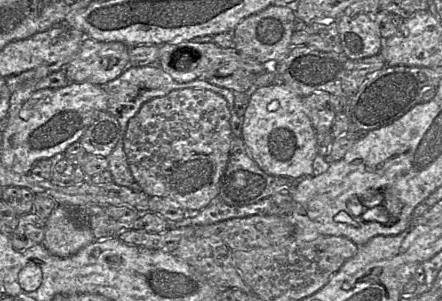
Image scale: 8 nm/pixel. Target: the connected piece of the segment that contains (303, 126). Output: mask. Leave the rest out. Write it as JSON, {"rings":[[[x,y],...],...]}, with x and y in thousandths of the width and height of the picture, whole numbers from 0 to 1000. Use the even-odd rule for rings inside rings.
{"rings":[[[638,272],[568,306],[545,455],[568,525],[602,578],[674,598],[710,578],[719,525],[715,435],[688,359],[686,326]]]}

